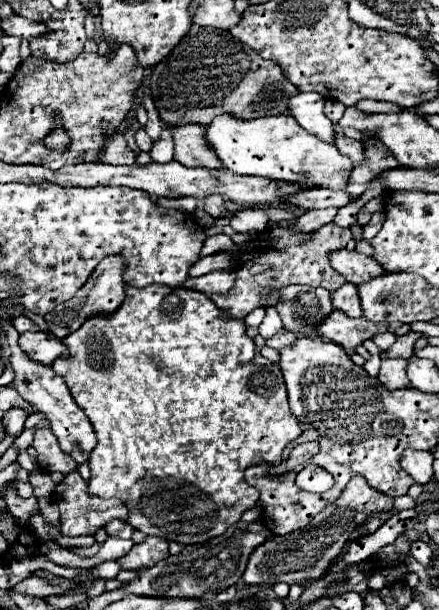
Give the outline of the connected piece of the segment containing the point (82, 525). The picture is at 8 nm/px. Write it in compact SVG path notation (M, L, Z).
M77 471L67 475L57 487L51 497L51 501L59 507L61 513L61 533L67 537L79 537L79 535L93 535L97 529L105 527L111 519L127 519L127 507L121 503L121 499L101 499L97 495L89 495L88 482Z

